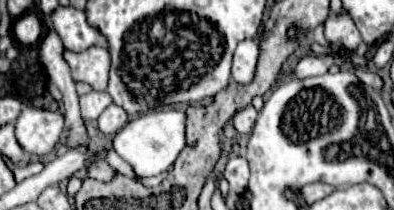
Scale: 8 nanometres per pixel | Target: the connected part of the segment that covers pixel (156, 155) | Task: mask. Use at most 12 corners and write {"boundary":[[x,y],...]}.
{"boundary":[[152,108],[114,134],[138,176],[168,172],[186,146],[186,114]]}

